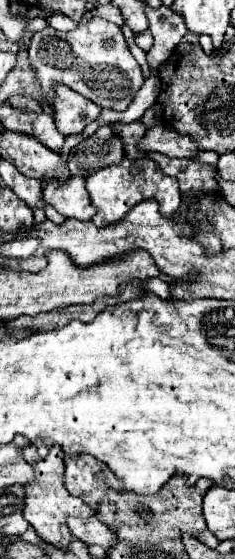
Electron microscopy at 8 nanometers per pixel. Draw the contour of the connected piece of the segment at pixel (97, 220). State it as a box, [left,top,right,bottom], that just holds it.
[87,158,181,226]

